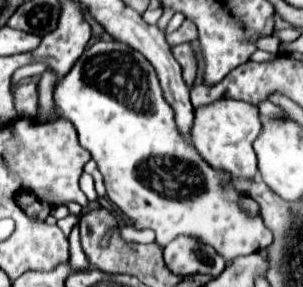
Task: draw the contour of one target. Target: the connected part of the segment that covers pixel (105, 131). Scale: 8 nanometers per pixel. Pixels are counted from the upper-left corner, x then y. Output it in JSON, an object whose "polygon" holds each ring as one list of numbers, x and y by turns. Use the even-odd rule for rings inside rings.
{"polygon":[[117,40,95,42,89,46,75,62,73,70,55,86,55,106,59,116,71,120,81,146,89,150,97,162,109,200,133,222,137,230,153,230,155,244,161,248,177,236,191,236,201,244,213,246,221,258,231,262,233,258,261,252,273,242,273,234,267,230,261,216,245,214,245,208,239,204,241,196,231,182,231,174,213,170,213,166,193,150,191,140,177,130,173,108,163,98,155,68,137,50]]}

